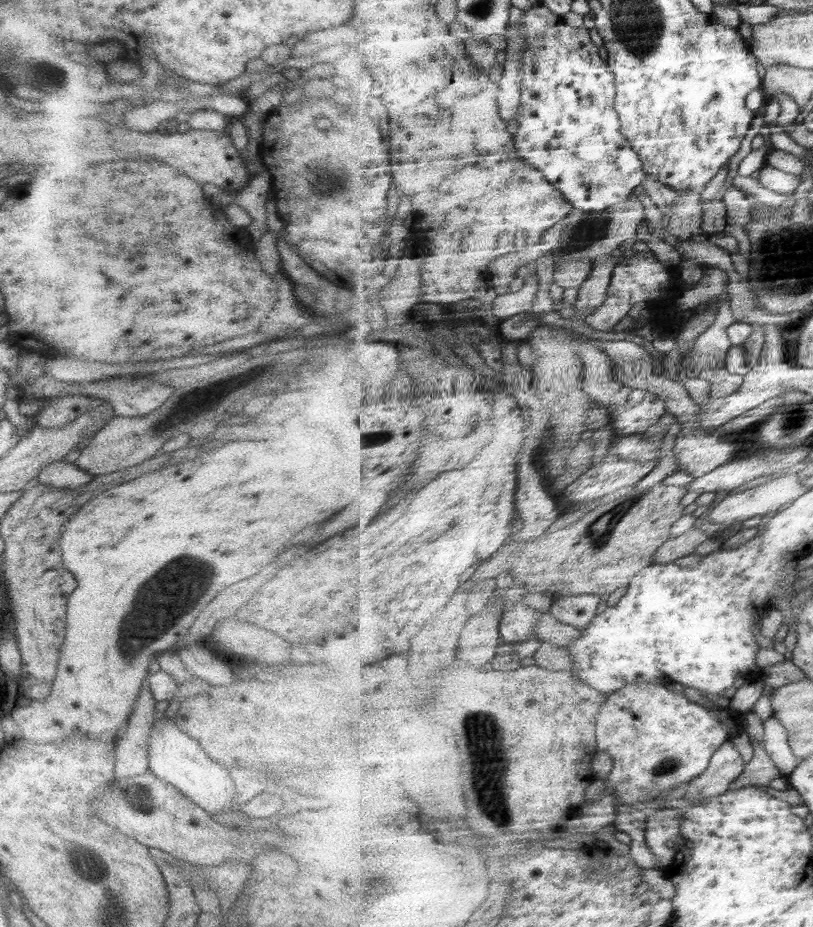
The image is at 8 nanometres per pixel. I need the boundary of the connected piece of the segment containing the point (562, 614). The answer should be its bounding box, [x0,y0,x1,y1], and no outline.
[550,594,604,630]

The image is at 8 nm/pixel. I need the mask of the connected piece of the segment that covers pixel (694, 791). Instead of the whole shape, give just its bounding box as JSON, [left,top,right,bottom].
[684,742,745,801]

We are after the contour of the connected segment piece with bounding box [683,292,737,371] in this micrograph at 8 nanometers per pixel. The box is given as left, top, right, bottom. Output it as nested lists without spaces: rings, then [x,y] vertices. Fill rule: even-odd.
[[[726,292],[723,294],[723,303],[719,308],[719,315],[717,315],[715,323],[705,333],[699,335],[691,348],[691,354],[685,357],[683,368],[685,368],[686,362],[691,370],[696,371],[725,366],[727,350],[732,346],[727,328],[729,325],[737,323],[729,302],[731,302],[731,297],[729,292]]]

